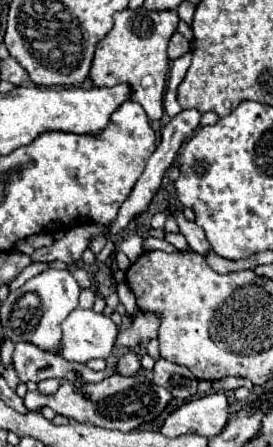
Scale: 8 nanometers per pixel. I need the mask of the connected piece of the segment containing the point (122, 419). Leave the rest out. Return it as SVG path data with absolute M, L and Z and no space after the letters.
M111 375L101 383L87 383L81 387L77 387L71 381L61 381L61 387L53 395L33 391L23 397L23 403L29 411L37 411L49 405L55 413L71 417L79 423L93 423L99 427L119 429L119 431L133 431L141 423L153 421L167 407L169 401L171 401L171 393L165 387L155 385L145 375L131 375L131 377Z

